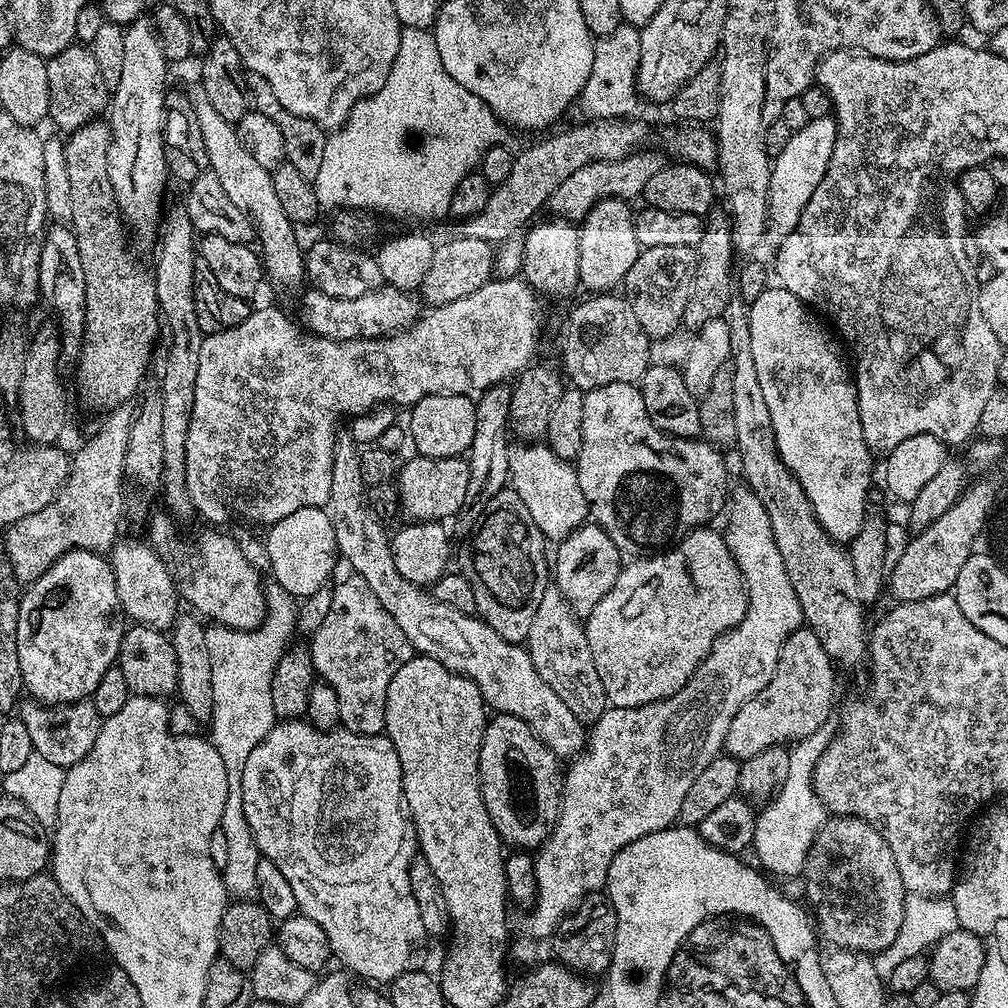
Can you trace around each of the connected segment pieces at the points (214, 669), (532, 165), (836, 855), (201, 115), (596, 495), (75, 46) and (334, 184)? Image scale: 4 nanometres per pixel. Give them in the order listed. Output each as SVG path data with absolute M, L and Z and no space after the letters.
M276 583L267 585L264 601L267 612L264 620L252 632L237 632L223 626L212 626L206 631L206 650L210 650L210 682L214 686L214 706L210 721L210 739L218 750L222 762L226 766L228 775L228 793L226 794L226 810L222 810L222 818L218 829L219 835L224 835L224 860L222 856L222 875L229 897L236 900L250 900L255 897L256 883L254 873L258 871L258 862L261 860L260 851L252 842L252 831L246 822L246 814L242 810L242 770L246 766L246 758L266 734L270 734L272 727L278 722L274 714L274 702L270 699L270 678L274 678L274 666L278 666L278 658L282 658L284 649L289 647L291 636L296 632L297 601Z
M589 119L586 122L588 124L568 128L557 136L550 136L521 152L517 151L514 155L514 167L506 182L493 187L486 206L482 206L478 214L459 221L459 235L482 238L493 246L513 239L521 230L527 229L530 222L537 219L536 211L547 205L554 190L558 190L558 186L562 186L562 182L566 182L566 178L574 174L574 170L582 170L582 166L595 160L621 160L631 156L633 152L641 151L647 145L644 143L648 140L648 128L638 119Z
M829 815L806 854L803 880L804 892L812 903L810 912L818 927L819 935L823 939L825 936L832 943L833 949L875 954L886 950L886 946L894 942L894 937L902 926L906 893L902 874L898 874L898 862L894 862L894 854L890 854L886 838L882 838L882 834L878 834L878 830L870 826L870 822L857 816Z
M193 86L192 89L187 89L186 95L194 106L194 114L198 114L198 126L202 126L202 143L206 145L210 171L218 178L218 186L226 190L226 198L230 198L230 202L234 202L238 210L245 212L254 225L254 236L258 241L258 251L267 279L272 279L284 288L294 287L299 280L305 279L304 252L302 244L300 248L299 242L296 241L297 229L282 211L278 194L274 194L271 171L258 166L258 161L246 151L246 146L242 146L235 123L222 118L222 114L218 114L218 110L210 106L210 98L206 98L203 88Z
M610 382L610 386L598 386L597 388L590 388L584 392L584 405L582 406L582 450L579 454L576 455L576 459L574 461L574 467L578 476L578 483L582 488L582 492L585 495L586 502L588 503L590 509L590 516L595 523L599 524L601 528L603 528L605 534L609 536L609 538L614 542L614 546L617 550L619 550L622 554L627 554L629 552L629 557L632 558L640 558L645 554L656 554L661 550L667 550L677 542L684 539L688 533L694 531L695 528L702 528L713 523L712 519L715 518L716 515L719 514L720 511L725 511L726 505L730 500L730 492L728 496L728 468L724 465L724 456L725 453L714 447L713 444L709 444L707 440L703 438L697 438L694 440L687 440L686 438L678 438L677 436L671 436L670 434L666 434L662 430L658 430L658 426L654 426L654 422L650 422L650 414L646 414L646 402L642 402L642 394L640 393L639 387L635 384L627 384L626 382Z
M73 42L58 54L47 57L47 61L46 78L50 81L48 120L64 131L61 133L70 134L86 126L109 107L110 89L102 82L102 74L98 74L98 62L94 62L91 47Z
M404 28L400 34L398 58L394 58L390 78L386 78L384 85L373 96L366 96L363 100L358 101L350 110L348 121L328 136L326 150L322 154L322 167L318 169L314 181L316 197L325 209L332 207L332 209L340 210L373 208L376 212L385 212L388 216L401 216L404 220L436 220L439 216L447 217L450 198L454 198L454 190L458 186L458 182L462 182L462 178L466 178L466 174L470 174L479 165L486 149L492 147L493 144L505 143L504 132L506 133L505 125L486 106L486 102L482 102L482 98L478 98L473 92L466 90L466 86L458 86L458 82L454 82L454 78L450 78L450 74L446 74L446 70L442 66L442 58L438 58L435 35L422 28Z

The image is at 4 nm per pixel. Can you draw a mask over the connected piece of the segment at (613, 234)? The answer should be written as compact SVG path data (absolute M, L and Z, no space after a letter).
M600 200L579 221L578 274L580 288L588 294L608 294L623 285L626 274L638 262L641 246L634 234L633 205L626 200Z

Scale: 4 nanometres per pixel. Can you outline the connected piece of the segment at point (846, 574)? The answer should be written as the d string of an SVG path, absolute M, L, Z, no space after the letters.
M734 298L726 306L723 319L730 326L730 371L734 382L734 422L738 438L735 451L740 451L740 468L744 471L747 487L766 506L766 514L770 518L774 540L784 559L786 574L790 578L790 586L794 586L794 594L802 606L804 624L818 634L818 642L822 642L822 650L837 665L845 664L852 668L855 664L863 665L868 655L869 633L864 632L864 610L866 604L860 600L857 575L854 574L854 564L851 561L849 549L839 540L832 539L820 525L814 512L810 498L798 478L780 461L774 438L774 426L770 422L770 410L766 406L766 398L762 398L762 386L758 386L758 370L754 367L754 353L750 343L750 322L748 321L749 305L745 301Z

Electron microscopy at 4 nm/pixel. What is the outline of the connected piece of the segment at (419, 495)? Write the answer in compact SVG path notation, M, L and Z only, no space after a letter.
M419 454L413 455L413 460L408 460L398 468L398 491L400 493L400 512L408 515L407 519L412 522L421 520L434 520L437 522L447 521L459 513L462 502L466 502L466 486L470 486L470 470L467 459L455 456L454 458L426 458Z

